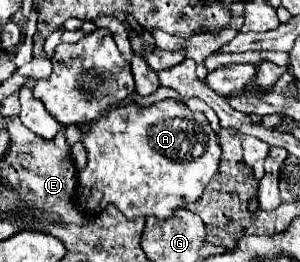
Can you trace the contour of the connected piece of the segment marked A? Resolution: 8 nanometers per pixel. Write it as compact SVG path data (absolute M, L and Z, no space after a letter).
M163 100L161 106L139 106L127 104L103 114L91 130L83 136L87 148L87 166L79 170L79 186L89 190L99 190L107 204L117 206L127 218L155 216L159 220L171 218L179 206L195 202L213 174L219 168L221 148L217 144L217 134L211 130L207 118L199 112L191 112L175 100Z

